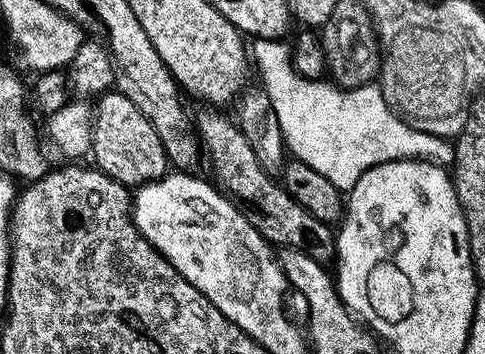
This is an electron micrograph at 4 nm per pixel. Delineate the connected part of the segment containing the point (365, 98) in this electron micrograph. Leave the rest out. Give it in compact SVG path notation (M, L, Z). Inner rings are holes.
M257 37L250 46L250 54L262 78L263 93L269 97L270 108L278 118L281 134L287 151L300 161L306 162L323 177L330 179L341 192L352 189L358 178L376 165L386 161L426 159L441 167L453 165L455 145L445 137L418 131L395 112L385 100L384 92L377 83L362 87L345 88L325 79L308 79L294 69L291 61L291 47L285 41Z

